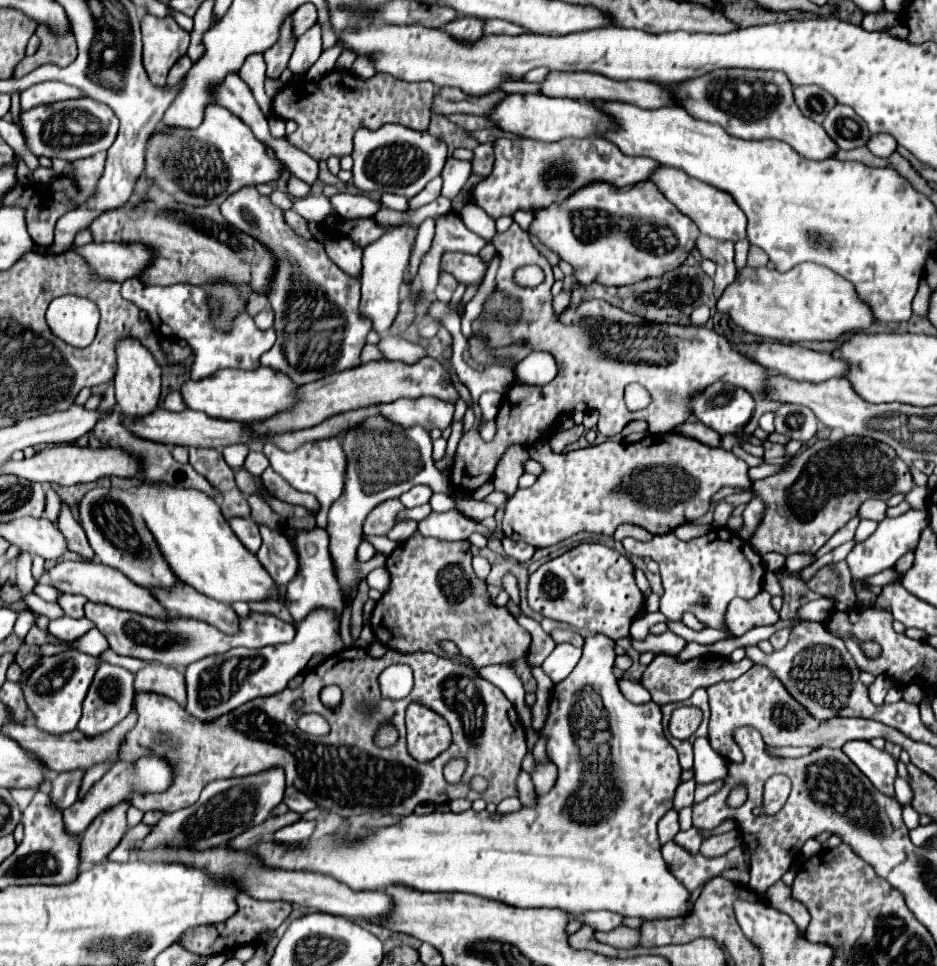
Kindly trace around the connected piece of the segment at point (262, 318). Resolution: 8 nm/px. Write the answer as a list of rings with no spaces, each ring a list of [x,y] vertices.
[[[262,310],[260,314],[256,314],[256,326],[262,328],[262,330],[268,330],[272,328],[272,322],[274,322],[274,312],[272,310]]]

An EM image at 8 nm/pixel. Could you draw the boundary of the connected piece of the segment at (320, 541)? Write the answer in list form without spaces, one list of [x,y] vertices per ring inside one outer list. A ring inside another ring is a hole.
[[[314,528],[312,532],[302,532],[296,536],[298,546],[298,558],[300,558],[300,570],[294,576],[294,580],[286,586],[286,608],[292,614],[296,622],[304,620],[310,612],[324,608],[334,610],[336,614],[342,610],[342,590],[340,582],[336,578],[336,568],[332,562],[332,556],[328,552],[328,534],[322,528]]]

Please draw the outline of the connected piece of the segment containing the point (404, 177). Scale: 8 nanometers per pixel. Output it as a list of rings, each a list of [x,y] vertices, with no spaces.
[[[384,124],[382,128],[370,132],[360,128],[354,136],[354,186],[362,192],[392,192],[406,198],[416,196],[432,178],[440,176],[448,146],[440,138],[428,132],[416,132],[400,124]]]

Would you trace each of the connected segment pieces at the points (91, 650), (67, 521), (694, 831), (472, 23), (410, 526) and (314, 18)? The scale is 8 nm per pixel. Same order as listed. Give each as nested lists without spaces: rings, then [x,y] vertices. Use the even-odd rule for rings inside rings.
[[[92,628],[88,634],[84,634],[84,638],[78,638],[76,642],[70,642],[70,644],[80,646],[82,652],[92,654],[92,656],[100,656],[108,648],[108,640],[96,628]]]
[[[62,504],[60,518],[58,518],[58,528],[64,534],[64,538],[68,540],[68,550],[70,552],[76,552],[82,558],[90,558],[92,562],[96,562],[96,554],[92,552],[82,526],[78,524],[78,520],[74,520],[74,516],[72,516],[72,512],[66,504]]]
[[[688,828],[688,830],[680,830],[676,836],[674,836],[674,842],[680,844],[682,848],[686,848],[688,852],[696,854],[700,850],[700,842],[702,842],[702,836],[700,836],[700,830],[698,828]]]
[[[462,16],[460,20],[452,20],[452,24],[446,24],[444,30],[460,40],[478,40],[484,30],[484,20]]]
[[[406,520],[406,522],[400,522],[398,526],[394,526],[386,536],[388,536],[390,540],[400,542],[400,540],[408,540],[408,538],[414,534],[414,530],[416,530],[416,522]]]
[[[302,4],[294,16],[292,16],[292,32],[294,38],[302,36],[308,28],[312,28],[318,22],[318,14],[316,14],[316,6],[314,4]]]

